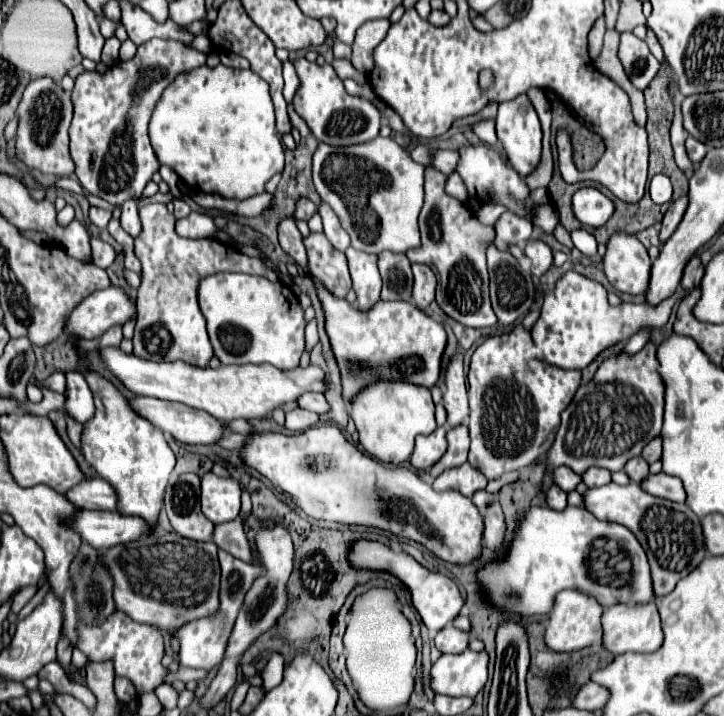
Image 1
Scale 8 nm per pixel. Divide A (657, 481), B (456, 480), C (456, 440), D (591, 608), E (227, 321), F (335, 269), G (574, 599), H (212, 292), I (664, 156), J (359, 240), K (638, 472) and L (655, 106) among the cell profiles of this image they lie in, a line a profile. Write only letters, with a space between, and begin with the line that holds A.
A
B
C
D G
E H
F
I L
J
K

